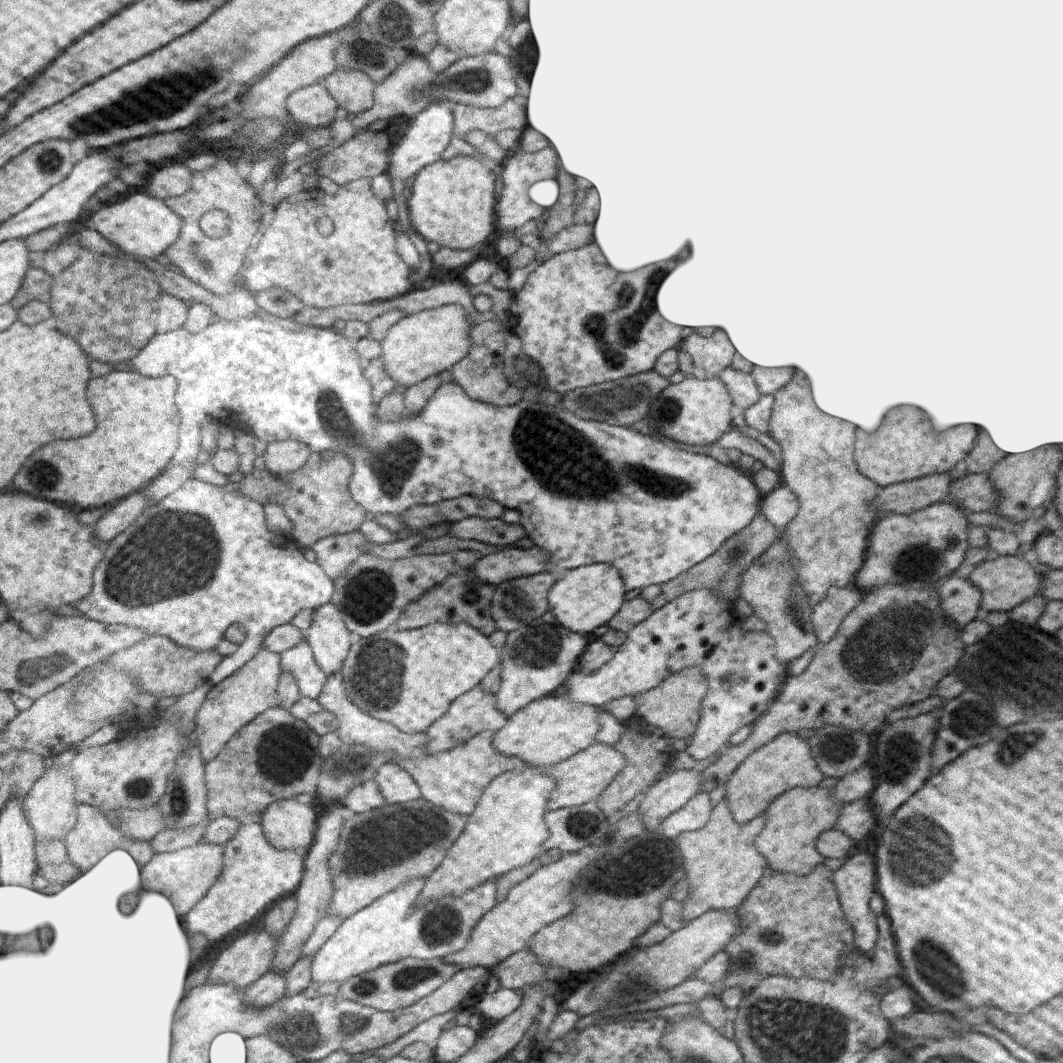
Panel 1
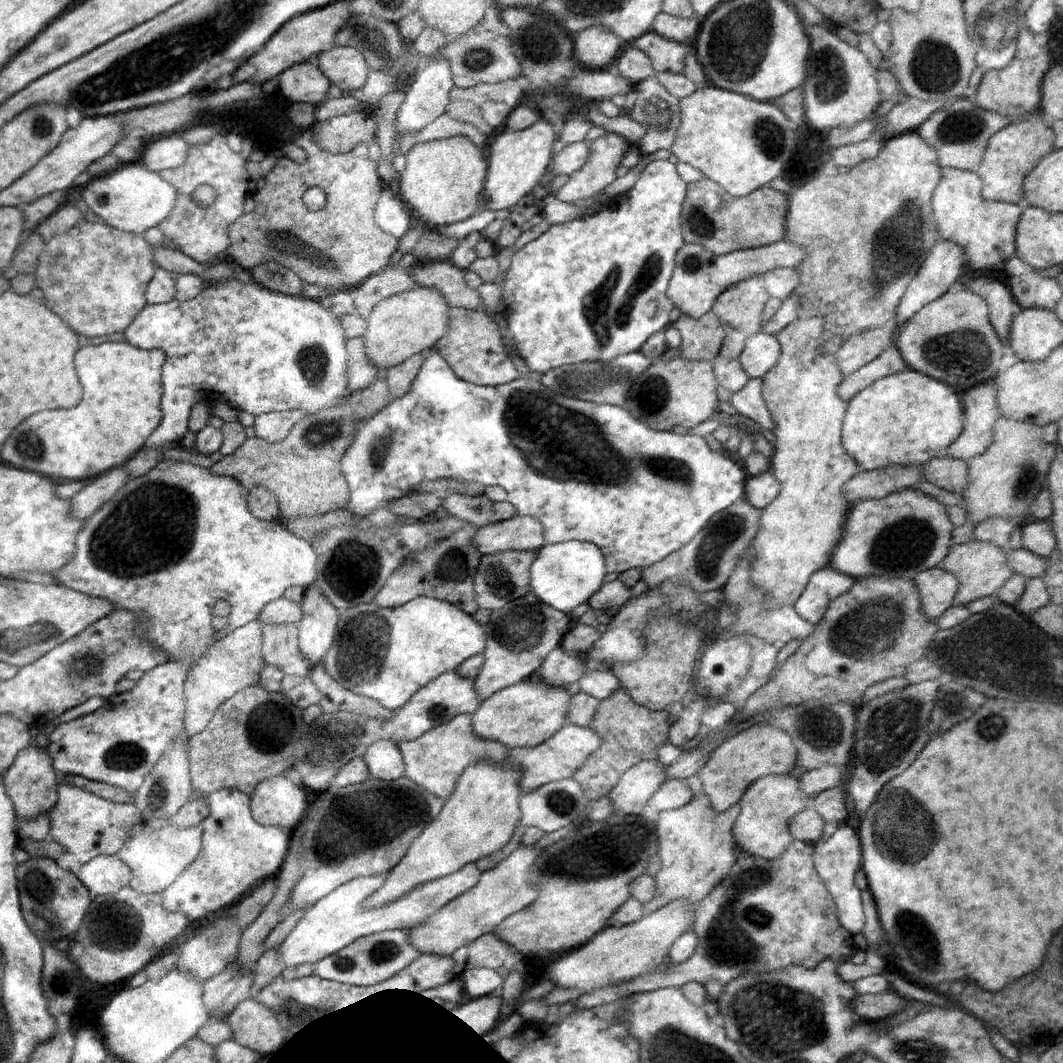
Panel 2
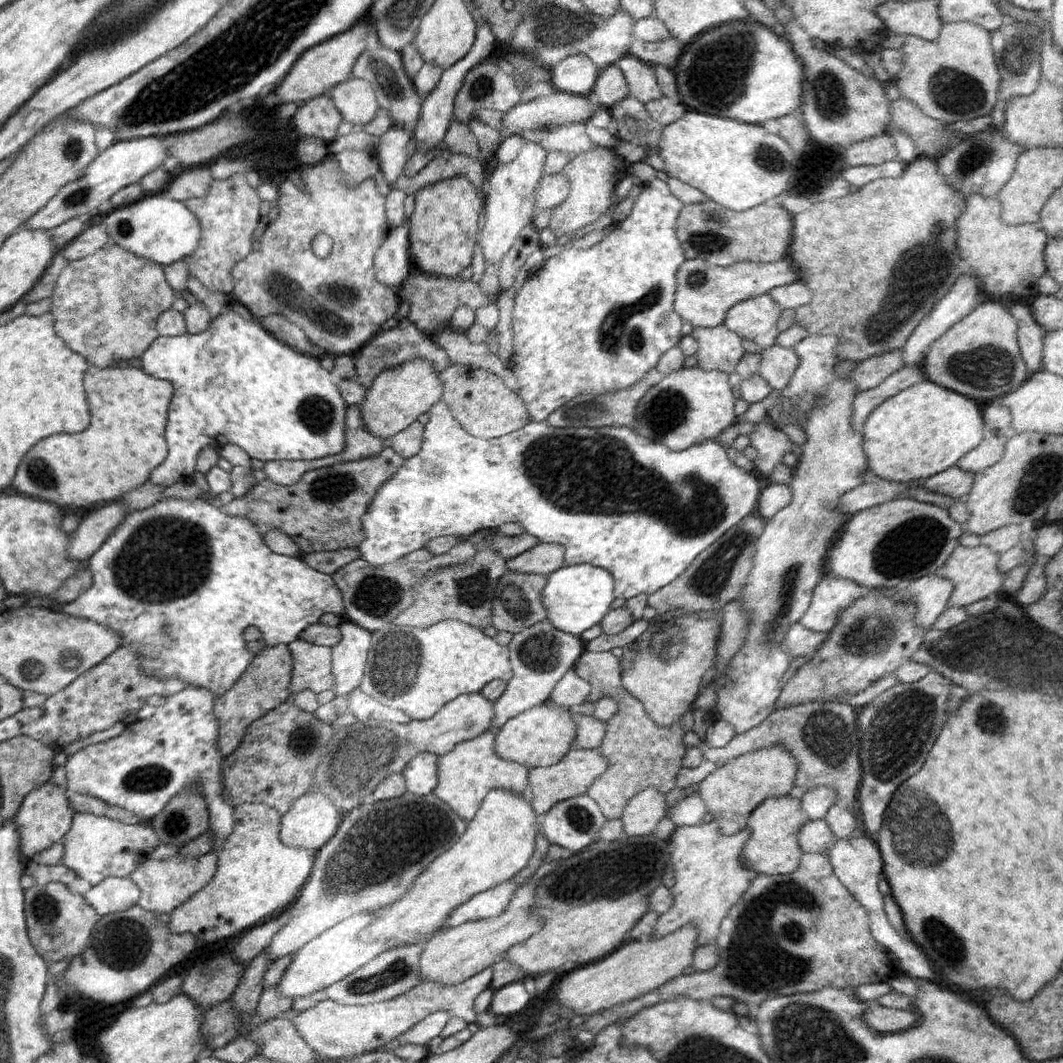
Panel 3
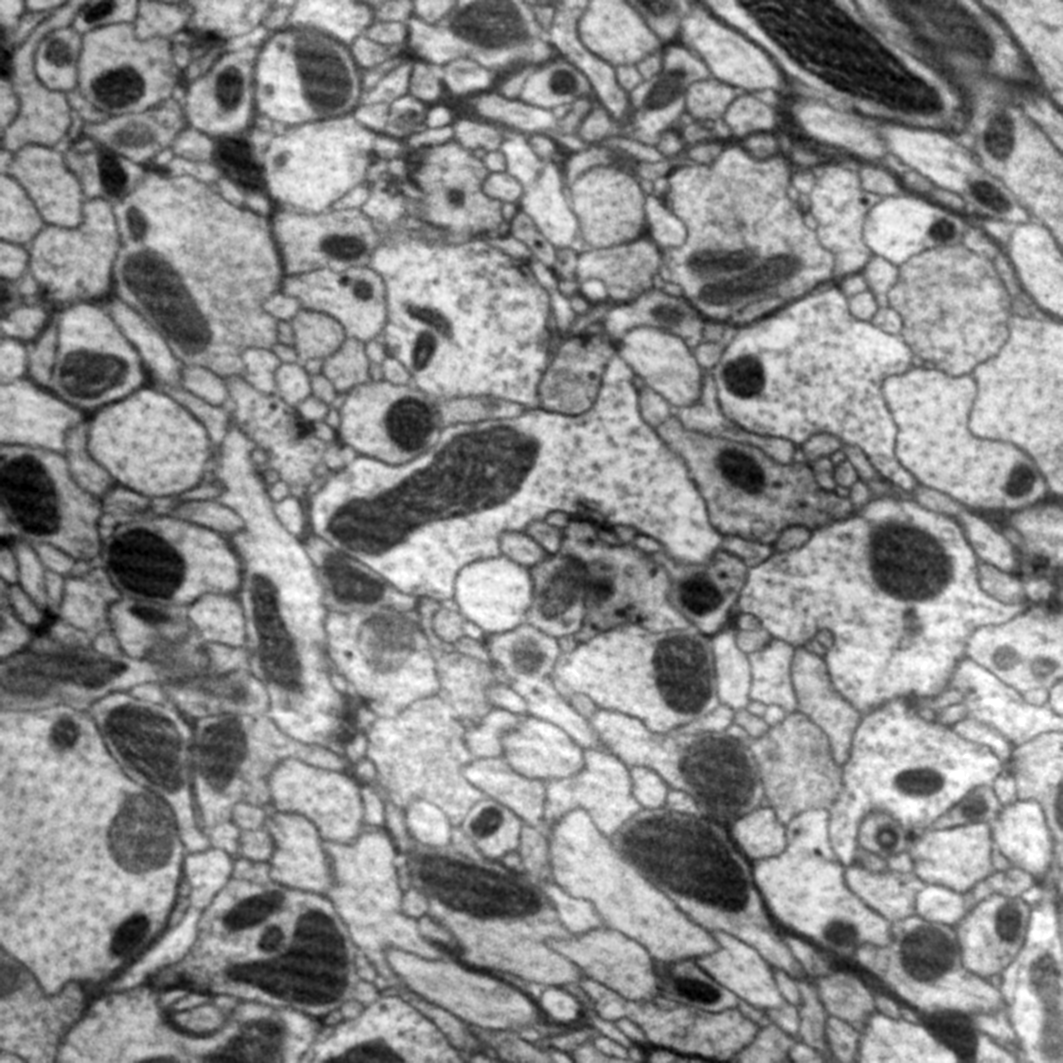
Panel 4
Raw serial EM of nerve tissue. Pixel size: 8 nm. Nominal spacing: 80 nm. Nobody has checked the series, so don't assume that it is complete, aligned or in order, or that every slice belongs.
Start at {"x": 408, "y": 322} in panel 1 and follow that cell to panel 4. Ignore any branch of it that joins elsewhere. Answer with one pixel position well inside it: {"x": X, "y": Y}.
{"x": 663, "y": 361}

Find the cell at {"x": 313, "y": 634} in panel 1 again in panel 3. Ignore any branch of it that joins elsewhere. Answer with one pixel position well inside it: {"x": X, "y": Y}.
{"x": 350, "y": 656}

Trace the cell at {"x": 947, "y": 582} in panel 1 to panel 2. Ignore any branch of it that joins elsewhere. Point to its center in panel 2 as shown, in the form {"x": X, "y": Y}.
{"x": 938, "y": 589}

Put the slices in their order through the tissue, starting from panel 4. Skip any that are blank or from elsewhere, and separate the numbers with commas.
4, 3, 2, 1

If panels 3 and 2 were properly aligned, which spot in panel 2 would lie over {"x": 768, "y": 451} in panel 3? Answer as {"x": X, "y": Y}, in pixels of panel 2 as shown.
{"x": 749, "y": 445}

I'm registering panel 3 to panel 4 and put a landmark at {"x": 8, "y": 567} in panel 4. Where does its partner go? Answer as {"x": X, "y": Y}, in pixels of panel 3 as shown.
{"x": 1047, "y": 548}

